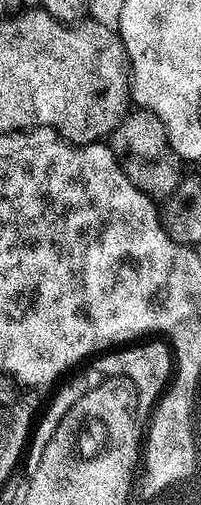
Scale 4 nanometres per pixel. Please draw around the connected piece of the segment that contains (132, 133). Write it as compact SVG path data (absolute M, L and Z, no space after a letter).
M136 109L125 115L119 127L110 136L110 146L116 155L120 171L126 173L130 181L134 181L139 191L145 191L153 197L167 197L181 186L181 160L172 151L164 123L155 113Z

